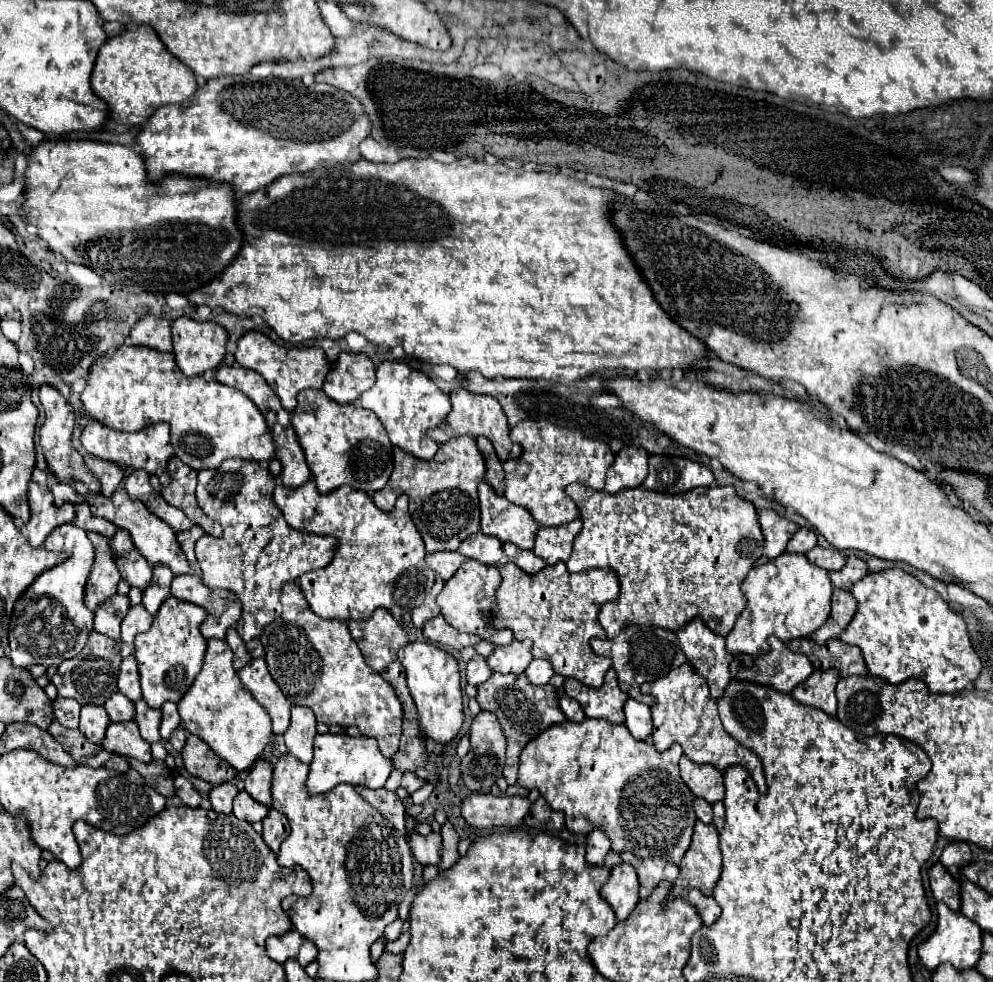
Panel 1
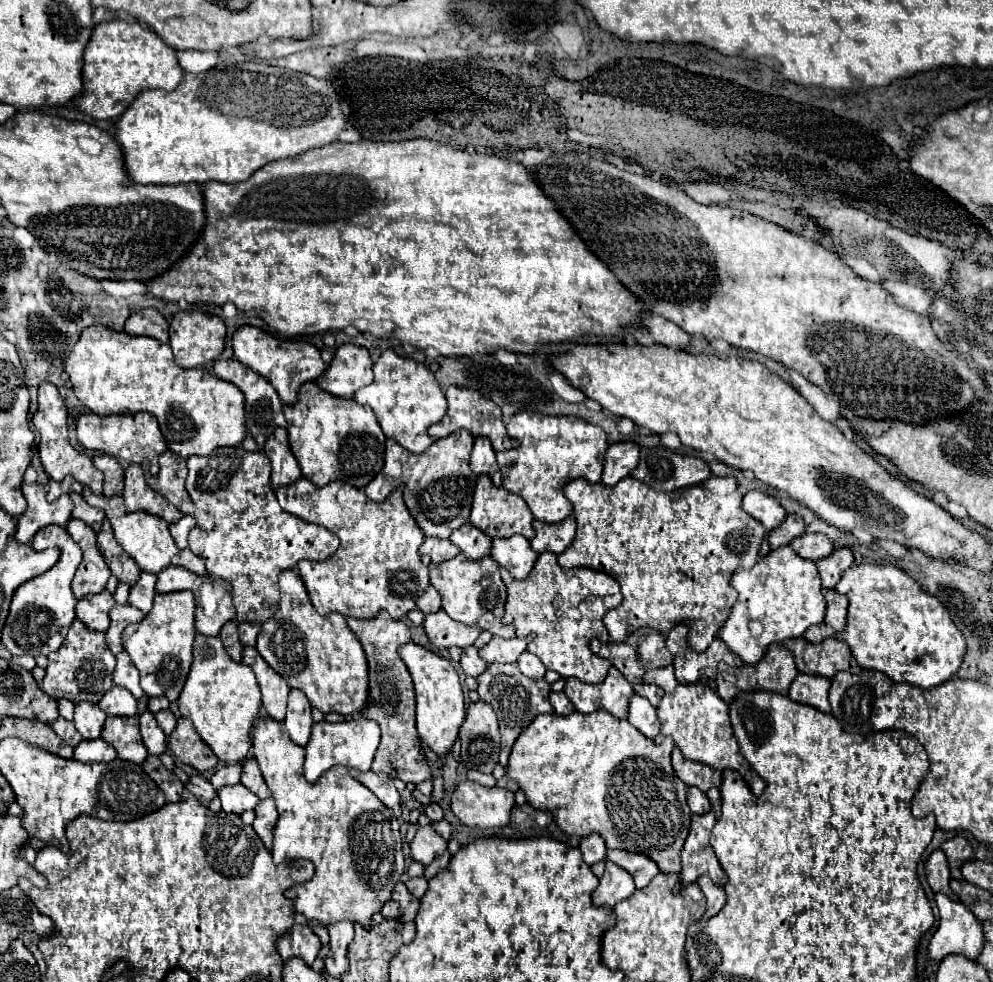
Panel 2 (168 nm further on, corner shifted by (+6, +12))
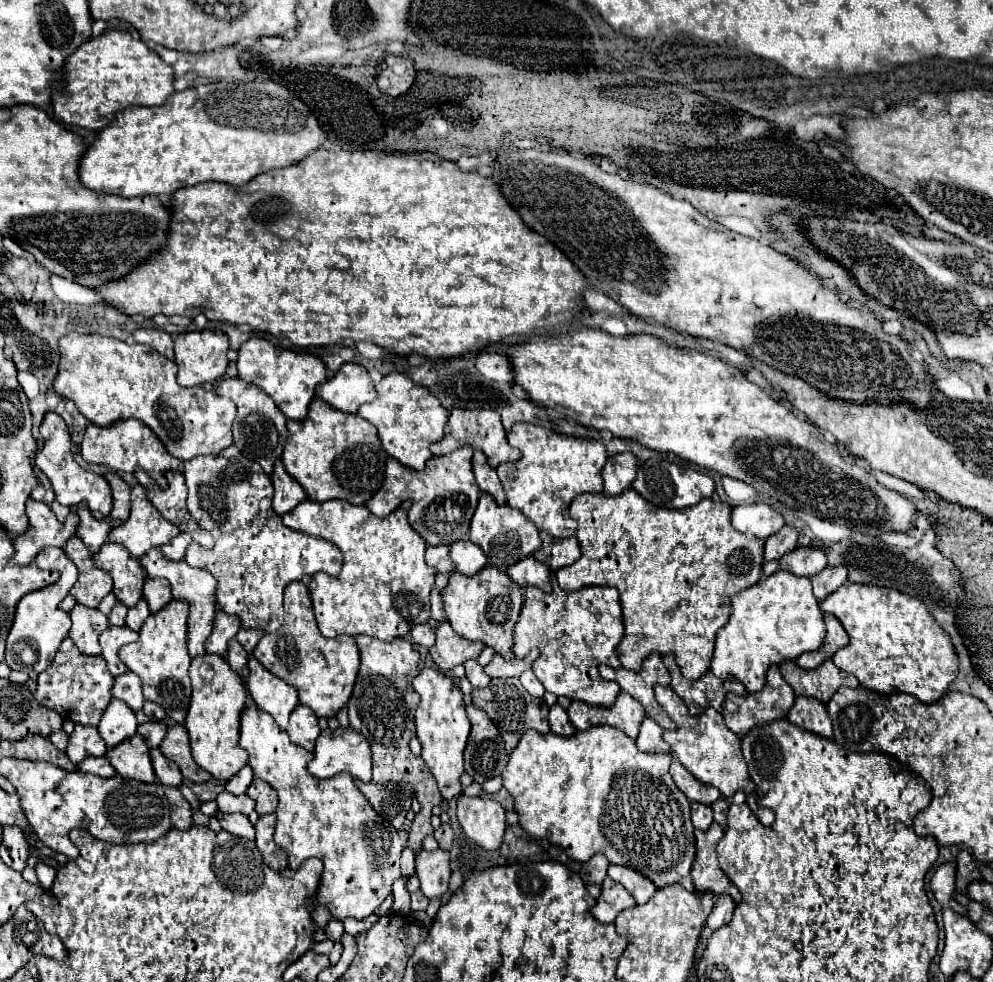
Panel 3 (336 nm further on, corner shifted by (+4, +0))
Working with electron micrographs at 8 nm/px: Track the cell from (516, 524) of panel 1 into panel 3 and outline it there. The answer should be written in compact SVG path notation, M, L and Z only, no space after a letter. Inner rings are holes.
M481 494L479 498L477 510L469 526L469 540L481 546L487 556L487 564L495 568L509 568L511 564L517 564L525 556L531 556L541 544L539 530L535 524L531 524L531 520L527 520L527 516L507 504L497 506L489 494Z

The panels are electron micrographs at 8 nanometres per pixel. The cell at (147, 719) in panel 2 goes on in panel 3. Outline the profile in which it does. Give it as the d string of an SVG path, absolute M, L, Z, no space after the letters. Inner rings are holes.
M153 748L151 750L151 760L153 760L153 768L155 768L155 774L157 774L157 780L163 784L163 786L173 786L173 788L179 788L183 784L183 776L177 768L175 762L167 760L159 748Z

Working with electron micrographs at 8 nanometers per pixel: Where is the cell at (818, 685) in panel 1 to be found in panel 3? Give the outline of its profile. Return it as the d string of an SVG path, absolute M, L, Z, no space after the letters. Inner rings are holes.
M797 696L795 704L791 706L787 720L795 724L797 728L803 728L807 732L813 732L823 738L833 738L833 728L831 728L831 718L827 716L825 704L819 700L811 700L807 696Z

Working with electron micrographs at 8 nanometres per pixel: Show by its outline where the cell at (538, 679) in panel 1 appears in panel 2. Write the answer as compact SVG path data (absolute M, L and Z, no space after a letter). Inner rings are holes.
M523 652L519 656L517 664L519 664L519 670L529 678L543 678L547 672L547 668L541 664L541 660L537 656L533 656L531 652Z

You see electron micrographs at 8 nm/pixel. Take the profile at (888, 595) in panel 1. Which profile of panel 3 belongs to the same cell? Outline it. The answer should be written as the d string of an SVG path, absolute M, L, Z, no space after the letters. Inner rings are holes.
M843 584L819 604L823 616L835 616L849 634L849 644L833 654L839 670L853 674L863 688L883 696L905 692L923 704L939 700L957 678L959 660L949 634L935 624L925 604L899 590Z

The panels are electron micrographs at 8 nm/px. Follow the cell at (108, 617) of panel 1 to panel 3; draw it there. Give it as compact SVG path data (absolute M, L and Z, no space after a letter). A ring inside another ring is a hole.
M75 606L71 612L71 630L69 638L75 642L81 654L95 656L99 654L99 634L109 628L109 620L105 614L101 614L97 608L87 608L87 606Z

